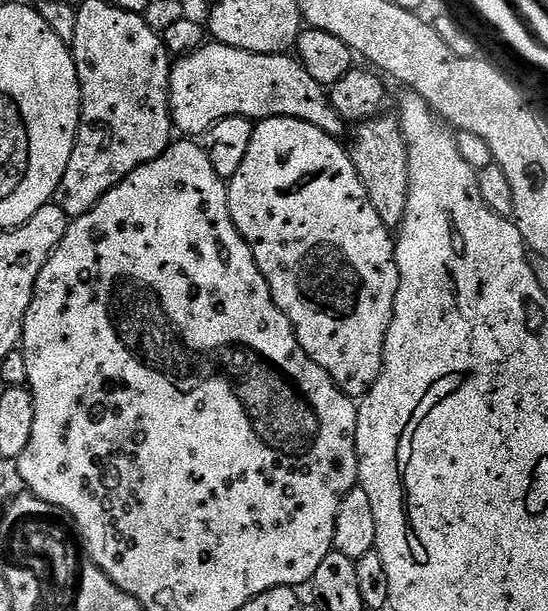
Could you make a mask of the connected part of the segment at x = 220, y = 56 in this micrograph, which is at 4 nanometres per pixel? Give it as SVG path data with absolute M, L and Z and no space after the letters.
M215 42L205 43L195 48L193 52L181 55L173 63L168 100L172 103L172 122L175 131L188 138L203 137L204 133L209 132L219 120L231 116L241 116L253 122L270 118L294 118L310 122L310 126L318 126L318 130L337 138L343 137L344 128L346 129L346 122L338 114L338 110L334 110L329 89L314 82L314 78L306 74L299 60L288 54L278 56L254 54Z

